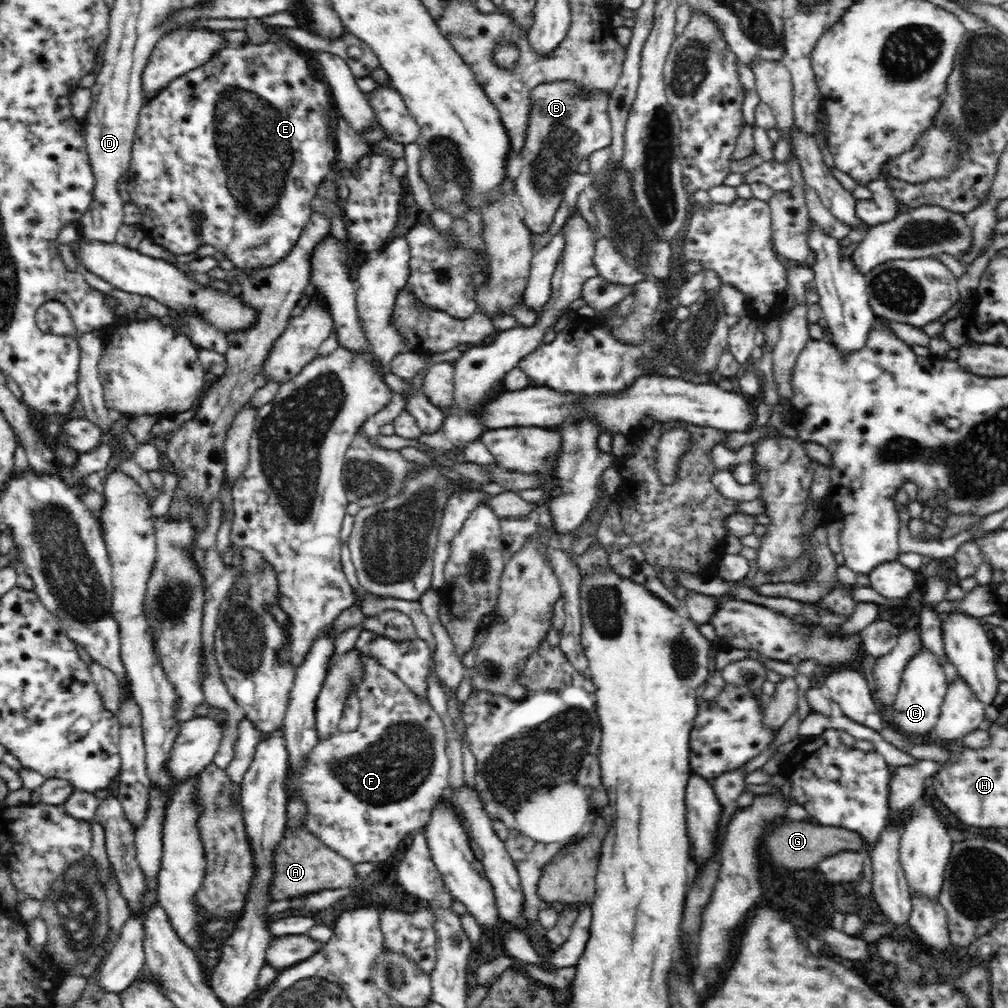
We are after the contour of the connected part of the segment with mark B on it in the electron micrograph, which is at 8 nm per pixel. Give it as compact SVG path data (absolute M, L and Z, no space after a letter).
M556 81L540 83L537 87L534 87L531 90L530 98L532 98L532 106L534 106L534 108L532 108L532 112L529 112L529 125L527 126L525 142L523 144L524 150L522 150L520 154L522 169L520 175L514 180L514 183L516 196L518 197L518 199L520 199L520 205L522 205L523 208L523 219L525 225L533 232L533 234L542 234L543 232L546 232L546 230L548 230L550 226L552 226L554 214L556 214L556 210L558 210L558 207L560 206L560 196L563 194L564 188L567 186L567 182L564 182L564 176L570 176L572 172L576 172L576 166L578 166L578 162L580 162L580 160L582 160L584 156L589 157L593 152L610 146L613 137L613 130L610 126L609 114L606 113L609 99L606 99L605 94L598 94L598 97L596 98L585 98L585 90L578 90L574 81Z

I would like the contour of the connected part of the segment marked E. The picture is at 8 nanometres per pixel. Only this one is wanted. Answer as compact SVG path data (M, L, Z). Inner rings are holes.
M284 40L278 44L262 44L254 46L246 42L240 47L231 45L218 51L203 65L190 70L188 74L174 79L168 86L164 87L154 98L150 98L141 108L140 116L135 131L132 156L128 174L128 185L130 201L138 206L142 214L140 228L151 237L158 246L164 247L174 255L192 254L204 245L213 246L216 251L222 252L228 258L234 270L266 270L281 263L291 253L292 248L298 242L303 228L310 222L312 210L312 199L315 197L319 184L330 172L330 165L336 160L335 137L330 132L326 114L328 114L328 86L320 80L312 78L308 70L308 62L292 50ZM201 212L203 221L201 227L196 230L194 221L190 214Z

